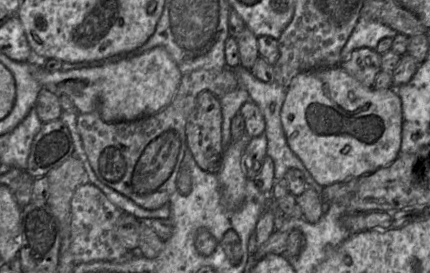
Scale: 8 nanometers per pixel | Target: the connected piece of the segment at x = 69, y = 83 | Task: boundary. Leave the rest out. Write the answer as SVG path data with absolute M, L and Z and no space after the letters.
M163 47L98 67L51 72L42 64L34 72L34 78L43 88L57 96L67 95L78 113L98 110L106 123L135 121L166 108L176 94L182 75Z

